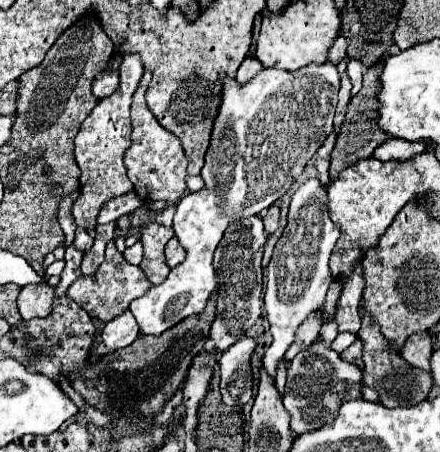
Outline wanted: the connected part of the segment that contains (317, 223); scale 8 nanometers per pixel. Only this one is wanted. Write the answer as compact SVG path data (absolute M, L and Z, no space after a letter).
M316 177L304 181L298 187L298 191L292 195L288 209L288 225L274 247L266 275L264 303L266 303L266 315L270 321L270 333L274 341L266 349L262 361L272 377L276 375L278 361L282 361L288 345L294 339L294 331L310 313L318 311L324 305L326 291L334 281L328 261L338 237L340 237L340 229L332 223L328 215L326 185L322 185L320 179Z

